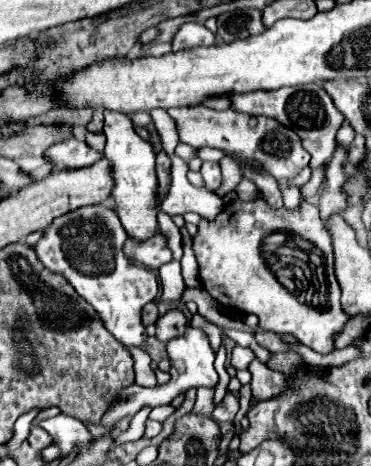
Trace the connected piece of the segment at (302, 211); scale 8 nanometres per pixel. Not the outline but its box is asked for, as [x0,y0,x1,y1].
[194,199,350,355]

